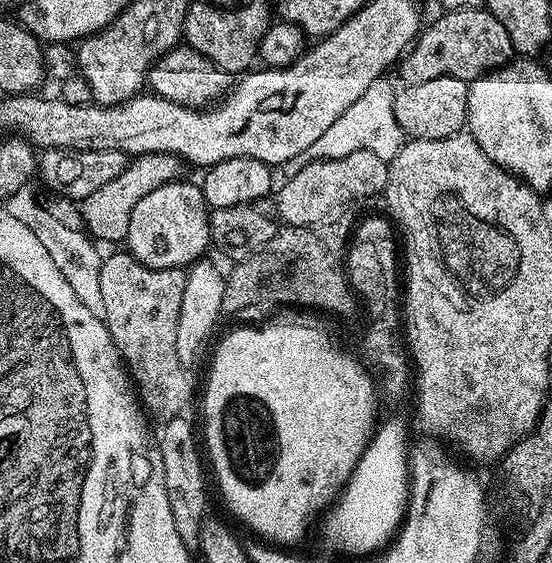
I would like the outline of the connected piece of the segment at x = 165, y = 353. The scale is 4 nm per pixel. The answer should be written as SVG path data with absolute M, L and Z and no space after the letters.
M122 251L106 256L99 271L99 291L103 291L103 318L109 328L111 339L115 343L121 360L135 386L135 392L148 416L154 422L164 423L172 417L182 416L186 412L189 400L193 397L193 385L189 382L187 366L179 359L175 351L175 331L179 327L179 307L183 303L185 286L184 268L152 269L133 258L132 253Z

